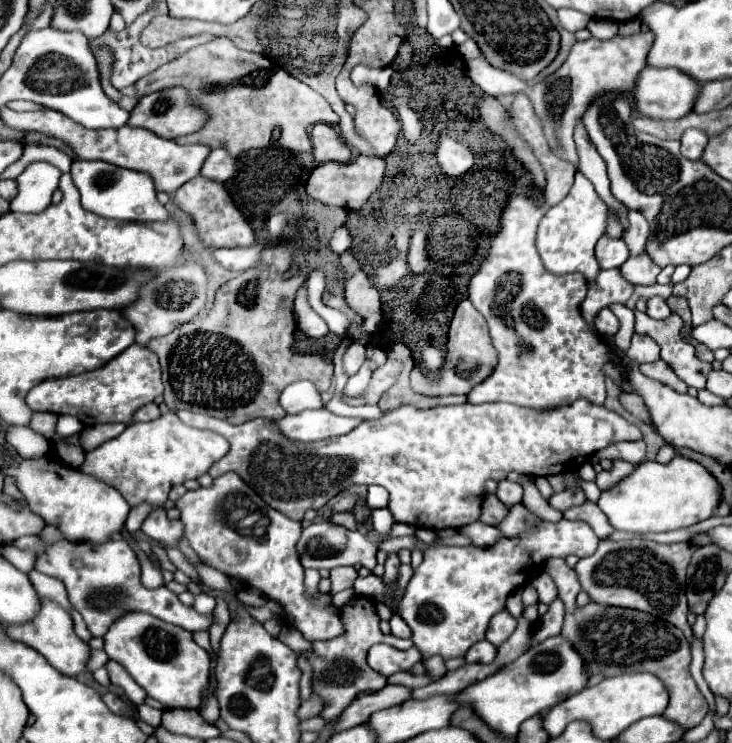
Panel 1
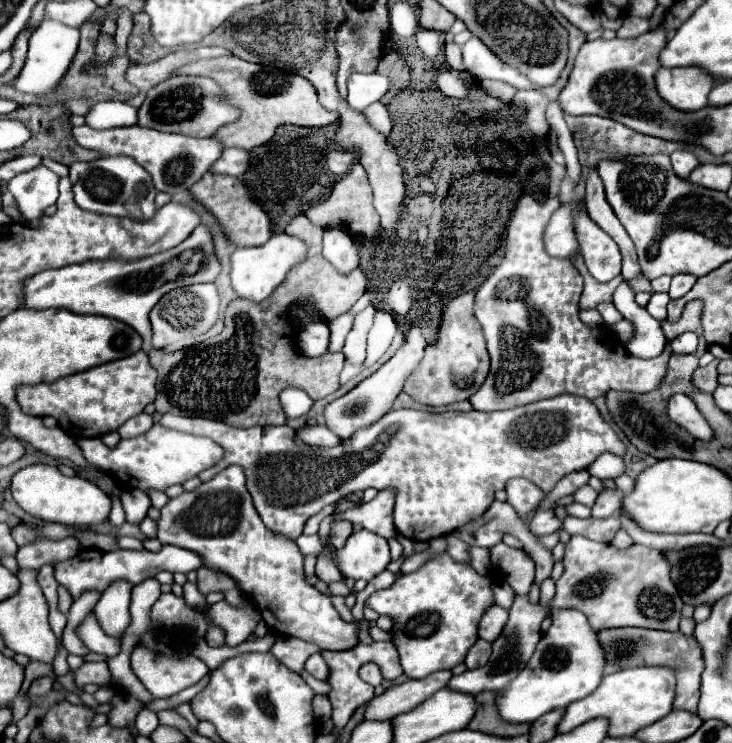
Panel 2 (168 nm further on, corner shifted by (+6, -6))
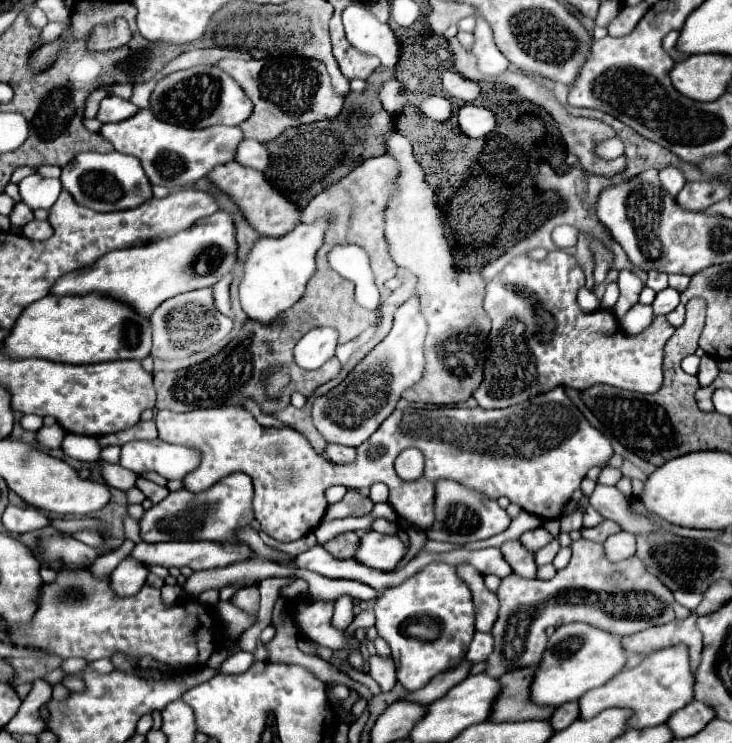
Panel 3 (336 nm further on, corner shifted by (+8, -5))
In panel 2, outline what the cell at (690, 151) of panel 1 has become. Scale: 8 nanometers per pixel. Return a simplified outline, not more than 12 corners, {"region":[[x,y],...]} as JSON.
{"region":[[678,150],[670,156],[678,178],[688,178],[698,166],[690,150]]}

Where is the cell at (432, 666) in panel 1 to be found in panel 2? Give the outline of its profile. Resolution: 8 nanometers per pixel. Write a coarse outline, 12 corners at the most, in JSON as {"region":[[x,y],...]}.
{"region":[[450,670],[408,680],[374,696],[366,720],[410,712],[448,686]]}

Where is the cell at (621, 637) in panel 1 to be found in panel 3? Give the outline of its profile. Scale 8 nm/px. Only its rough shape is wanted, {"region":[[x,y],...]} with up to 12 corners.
{"region":[[696,613],[620,639],[628,653],[686,645],[692,673],[700,667]]}

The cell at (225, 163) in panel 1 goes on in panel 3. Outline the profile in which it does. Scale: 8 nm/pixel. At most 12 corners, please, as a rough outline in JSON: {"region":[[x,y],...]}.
{"region":[[260,141],[238,145],[234,161],[262,171],[268,151]]}

